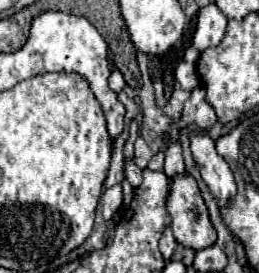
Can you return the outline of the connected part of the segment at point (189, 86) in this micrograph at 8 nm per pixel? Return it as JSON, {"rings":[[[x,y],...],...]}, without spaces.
{"rings":[[[180,61],[178,65],[176,65],[176,81],[182,85],[182,89],[186,89],[186,91],[192,91],[198,83],[200,83],[200,79],[198,79],[198,73],[196,73],[196,67],[192,65],[192,63],[186,63],[186,61]]]}

